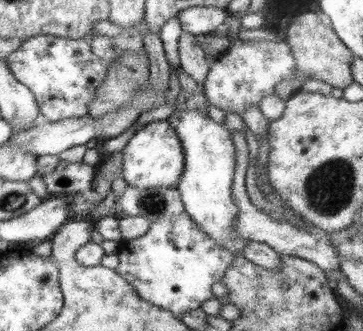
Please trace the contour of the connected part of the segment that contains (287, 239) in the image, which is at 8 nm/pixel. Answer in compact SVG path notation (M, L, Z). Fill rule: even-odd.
M240 131L231 133L233 143L235 143L235 179L233 180L233 201L239 207L239 214L235 220L235 233L243 239L249 241L260 242L272 247L280 255L290 255L291 257L299 257L307 262L317 265L321 270L339 271L342 259L339 256L339 250L333 246L331 236L323 230L315 233L309 233L303 229L293 226L286 221L273 220L269 214L265 214L256 205L253 205L247 190L245 190L245 174L249 163L249 149L245 140L245 134Z

